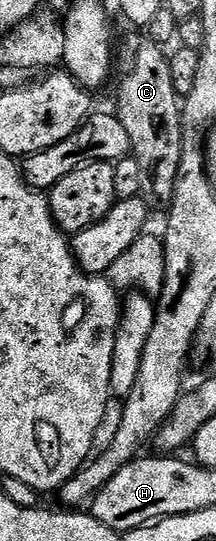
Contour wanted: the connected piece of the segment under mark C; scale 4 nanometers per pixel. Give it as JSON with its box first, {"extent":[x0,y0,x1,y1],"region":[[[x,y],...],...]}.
{"extent":[114,31,182,203],"region":[[[132,31],[132,34],[125,39],[120,45],[120,55],[118,51],[118,77],[120,73],[120,82],[116,85],[116,106],[114,106],[114,112],[119,117],[122,127],[126,127],[126,135],[130,135],[130,143],[132,144],[131,156],[137,157],[140,161],[140,166],[144,169],[144,175],[146,178],[146,189],[150,194],[153,193],[158,200],[164,201],[163,203],[171,202],[174,195],[174,179],[178,173],[178,159],[182,159],[182,119],[180,114],[182,112],[181,98],[174,91],[174,79],[170,79],[170,60],[166,56],[165,50],[161,46],[155,45],[147,35],[138,34],[139,32]]]}

